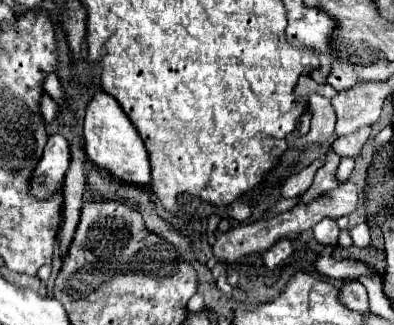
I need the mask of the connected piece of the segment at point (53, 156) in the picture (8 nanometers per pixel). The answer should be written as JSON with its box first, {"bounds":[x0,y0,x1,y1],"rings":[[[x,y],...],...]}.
{"bounds":[32,134,70,198],"rings":[[[52,134],[44,148],[44,156],[34,172],[32,194],[36,198],[48,198],[54,190],[62,188],[64,174],[70,164],[70,148],[64,136]]]}

